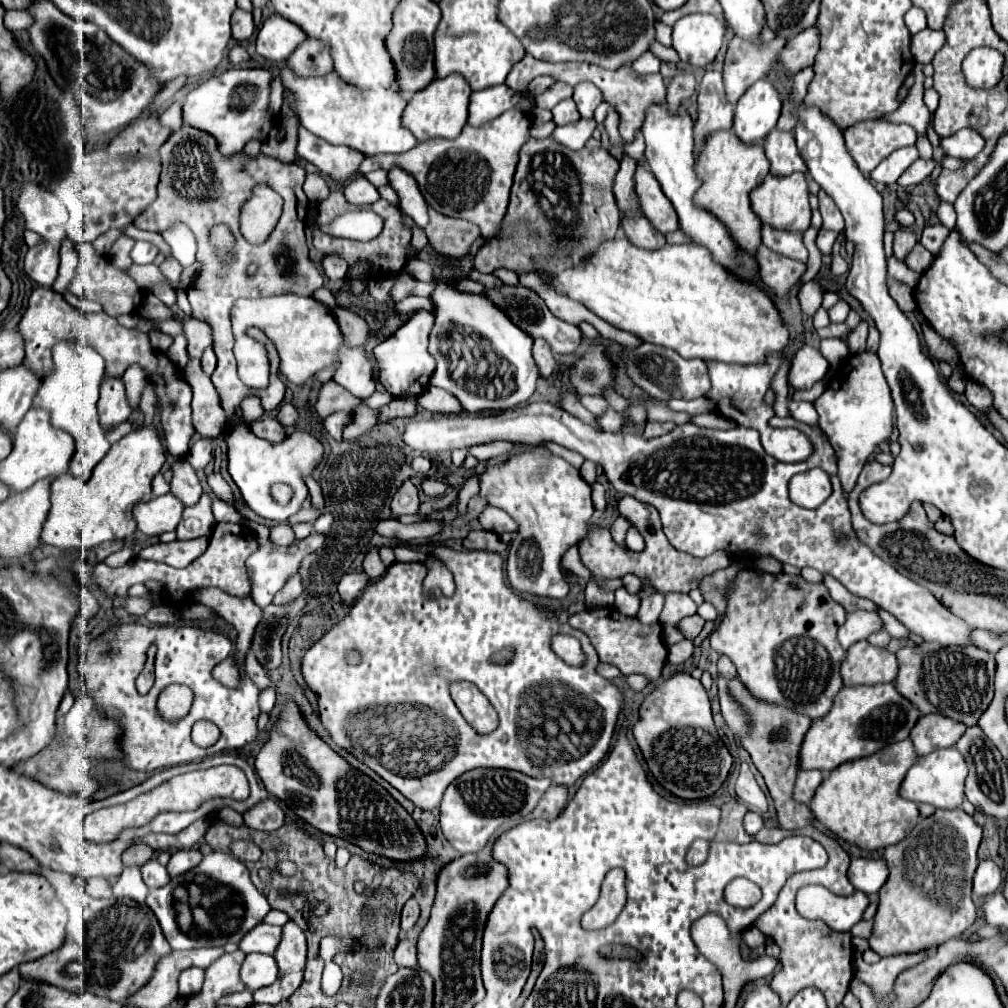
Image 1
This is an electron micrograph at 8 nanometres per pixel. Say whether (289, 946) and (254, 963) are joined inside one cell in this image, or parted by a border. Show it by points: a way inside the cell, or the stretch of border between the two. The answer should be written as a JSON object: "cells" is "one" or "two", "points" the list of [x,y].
{"cells":"two","points":[[252,993],[265,986],[274,984],[275,980],[277,980],[278,966],[274,955]]}

